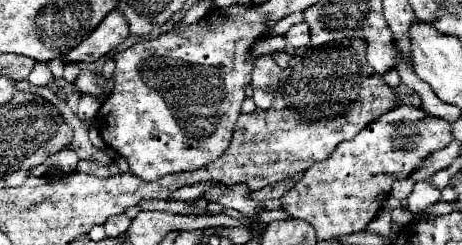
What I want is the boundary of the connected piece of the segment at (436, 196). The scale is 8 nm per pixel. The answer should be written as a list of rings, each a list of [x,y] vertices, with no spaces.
[[[423,180],[423,182],[417,182],[413,186],[411,196],[407,198],[407,208],[413,214],[417,214],[417,212],[423,212],[425,208],[429,208],[431,204],[435,204],[439,200],[441,200],[441,190],[435,188],[429,180]]]

